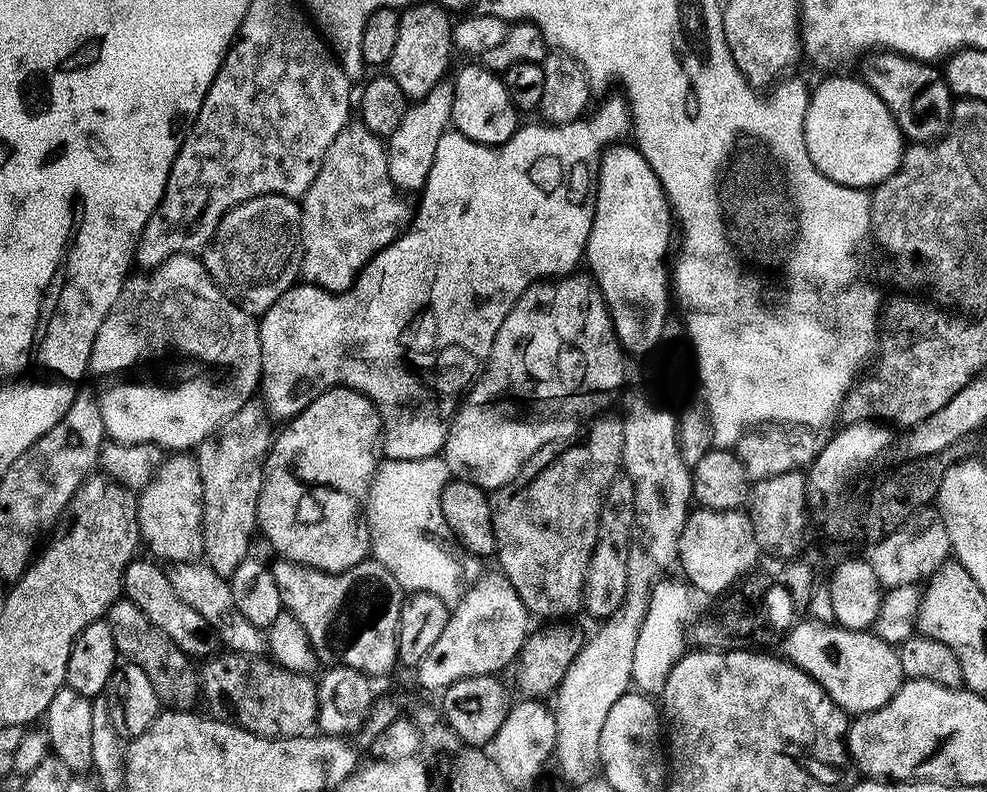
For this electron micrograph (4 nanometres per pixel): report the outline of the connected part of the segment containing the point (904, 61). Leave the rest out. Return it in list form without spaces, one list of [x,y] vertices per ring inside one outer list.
[[[887,50],[869,56],[862,80],[892,111],[903,139],[913,140],[916,146],[928,146],[941,139],[949,131],[954,107],[952,90],[941,69],[939,72],[931,63]]]

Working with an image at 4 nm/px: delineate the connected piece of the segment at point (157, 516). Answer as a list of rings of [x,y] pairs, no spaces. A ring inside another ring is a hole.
[[[172,454],[167,457],[164,461],[163,467],[160,468],[160,473],[156,479],[148,485],[146,491],[142,496],[142,540],[146,545],[146,548],[149,548],[151,555],[153,557],[159,558],[161,561],[168,560],[172,562],[196,562],[205,555],[206,552],[206,520],[204,524],[204,496],[206,500],[206,485],[204,482],[204,475],[200,469],[199,459],[192,454]]]

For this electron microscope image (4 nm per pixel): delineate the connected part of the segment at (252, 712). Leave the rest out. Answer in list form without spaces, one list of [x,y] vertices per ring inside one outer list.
[[[219,654],[203,661],[204,669],[199,669],[200,696],[208,703],[207,711],[217,720],[227,720],[237,724],[242,730],[250,730],[259,736],[270,738],[290,738],[311,733],[314,728],[314,717],[318,712],[316,689],[318,687],[311,675],[303,672],[291,672],[281,668],[271,659],[251,660],[248,654]]]

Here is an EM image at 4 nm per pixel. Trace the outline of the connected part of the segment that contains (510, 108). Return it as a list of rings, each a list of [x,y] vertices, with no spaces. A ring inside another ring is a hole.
[[[483,63],[468,64],[457,74],[456,85],[452,88],[452,112],[450,111],[450,124],[455,131],[479,144],[499,146],[516,132],[516,116],[518,109],[512,104],[503,79],[484,67]]]

